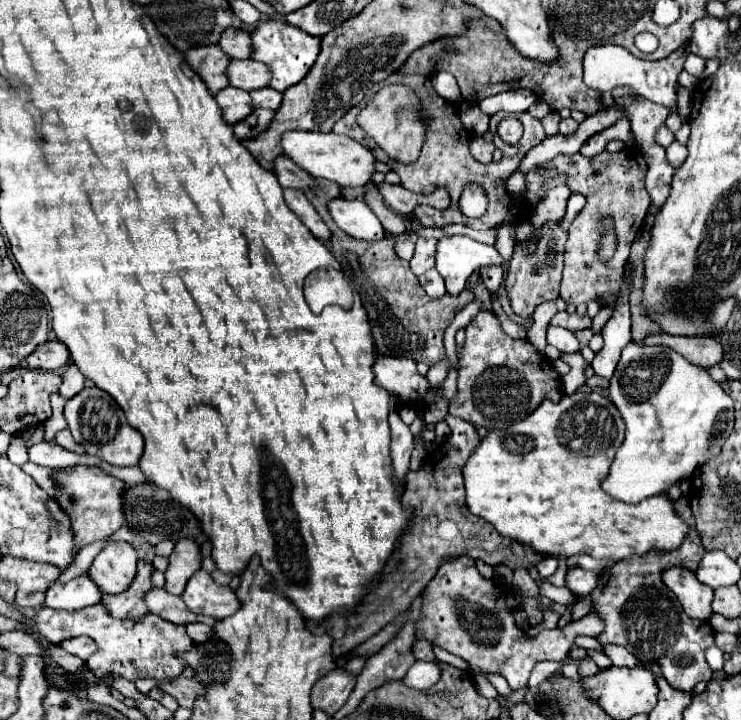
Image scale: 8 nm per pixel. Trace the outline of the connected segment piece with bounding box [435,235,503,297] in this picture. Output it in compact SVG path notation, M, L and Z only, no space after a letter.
M463 235L443 237L437 243L437 271L445 279L447 295L457 297L475 269L487 265L501 265L503 257L495 247L483 245Z

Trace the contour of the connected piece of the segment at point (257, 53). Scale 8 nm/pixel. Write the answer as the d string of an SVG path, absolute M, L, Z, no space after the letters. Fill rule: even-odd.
M275 19L259 21L257 29L251 33L251 39L253 39L253 49L255 49L253 59L271 67L271 73L273 73L271 87L277 89L279 93L283 93L291 85L297 85L309 73L309 69L313 67L313 61L317 61L317 53L321 49L321 37L309 37L301 29L275 21Z

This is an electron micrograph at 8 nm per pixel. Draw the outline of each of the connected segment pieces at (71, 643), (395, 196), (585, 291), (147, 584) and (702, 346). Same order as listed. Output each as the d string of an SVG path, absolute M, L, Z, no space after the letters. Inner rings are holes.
M73 637L73 639L67 639L67 641L61 643L61 647L65 651L69 651L71 655L77 655L77 657L81 657L85 661L97 651L97 645L95 645L95 641L91 637Z
M379 183L377 185L377 191L383 195L385 203L401 213L401 215L411 215L413 209L419 205L419 195L413 193L413 191L407 191L405 187L401 185L389 185L389 183Z
M625 147L619 153L603 151L594 157L583 157L581 153L575 155L561 155L553 161L545 163L545 179L565 175L567 185L571 191L577 191L587 197L587 205L569 225L569 239L565 247L565 269L561 281L561 297L571 305L581 305L591 299L605 303L609 295L618 293L622 284L625 261L629 257L631 243L643 225L643 217L649 211L651 199L645 191L645 173L647 163L643 153L633 147ZM601 217L613 217L613 229L617 233L617 249L609 261L601 261L595 257L597 245L601 241L601 229L597 229L597 221Z
M139 559L137 565L137 577L133 581L133 585L123 591L121 595L103 595L103 605L109 609L109 613L117 619L137 619L143 617L145 613L149 613L149 607L145 605L145 593L149 593L149 589L153 589L153 581L151 581L151 573L153 573L153 563Z
M651 335L645 339L647 345L667 345L687 357L693 365L713 367L723 361L721 343L705 337L673 337L673 335Z

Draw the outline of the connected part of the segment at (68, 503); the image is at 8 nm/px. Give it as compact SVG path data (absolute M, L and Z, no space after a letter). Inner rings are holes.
M73 467L71 471L57 471L57 491L59 491L59 505L71 517L73 533L75 533L75 547L81 549L87 543L97 539L107 539L125 523L125 513L121 505L121 489L125 489L125 481L103 473L101 467Z

